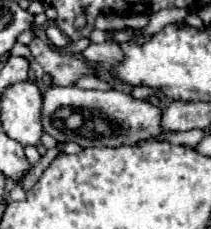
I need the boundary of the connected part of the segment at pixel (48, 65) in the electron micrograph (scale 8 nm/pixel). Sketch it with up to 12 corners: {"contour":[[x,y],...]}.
{"contour":[[42,38],[28,48],[30,82],[74,86],[94,76],[84,58],[60,52]]}

